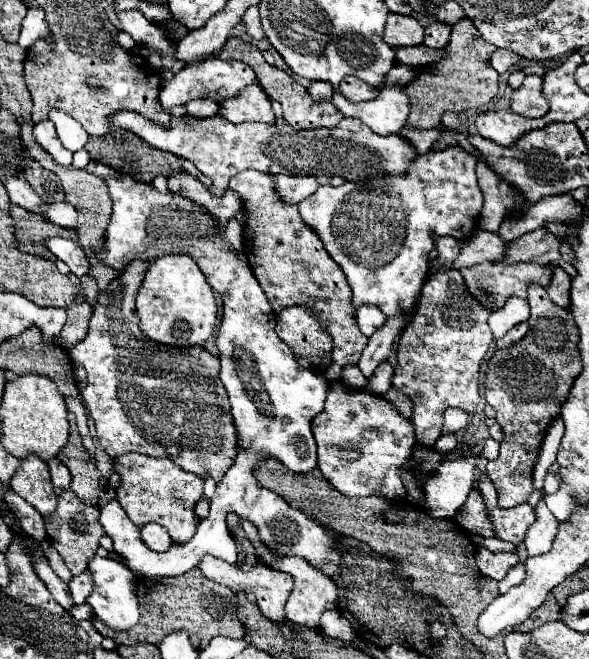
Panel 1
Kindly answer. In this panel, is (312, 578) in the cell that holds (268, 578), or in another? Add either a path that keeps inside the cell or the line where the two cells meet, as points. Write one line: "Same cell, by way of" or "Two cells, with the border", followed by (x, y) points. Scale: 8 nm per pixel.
Two cells, with the border (259, 559), (279, 571), (291, 574), (294, 579), (294, 588), (292, 588), (285, 605), (288, 622)

